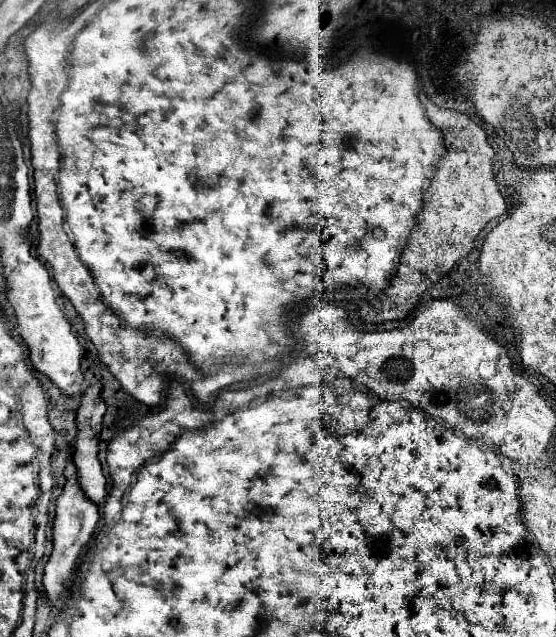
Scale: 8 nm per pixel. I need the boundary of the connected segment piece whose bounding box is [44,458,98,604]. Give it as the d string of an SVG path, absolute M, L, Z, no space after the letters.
M68 458L66 486L64 486L64 490L56 502L56 520L54 520L54 528L52 528L54 550L50 554L48 564L44 566L44 594L46 594L48 602L56 604L60 600L60 596L64 594L66 584L74 572L76 560L82 554L88 540L92 538L96 524L98 524L98 508L92 506L92 502L88 502L88 498L84 498L80 494L80 488L76 486L76 468L72 466L72 460Z

